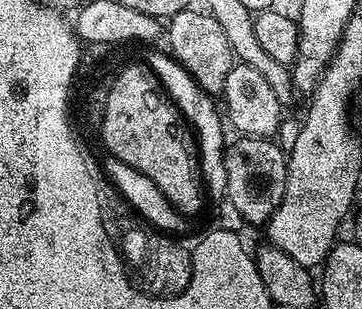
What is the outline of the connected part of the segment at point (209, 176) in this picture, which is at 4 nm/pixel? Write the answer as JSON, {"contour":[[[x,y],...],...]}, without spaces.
{"contour":[[[150,51],[144,56],[144,61],[154,76],[161,81],[163,91],[172,93],[174,103],[184,112],[196,136],[205,190],[209,198],[211,195],[212,198],[221,200],[226,193],[226,156],[224,142],[222,143],[223,120],[220,118],[219,108],[218,111],[214,108],[215,100],[207,95],[206,90],[167,52]]]}

